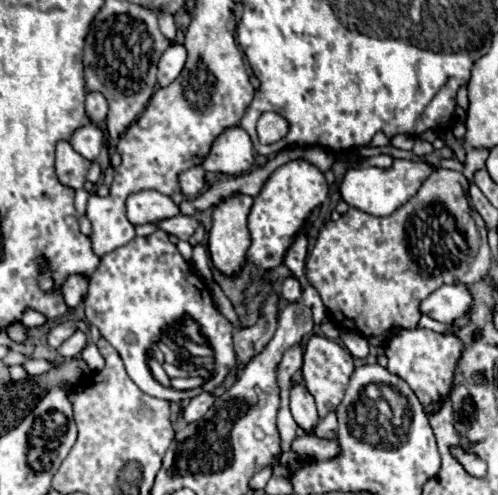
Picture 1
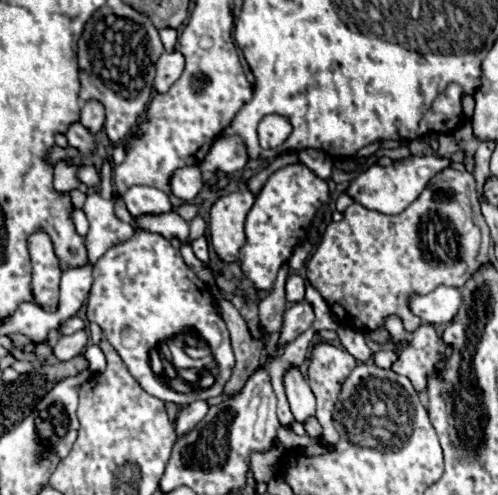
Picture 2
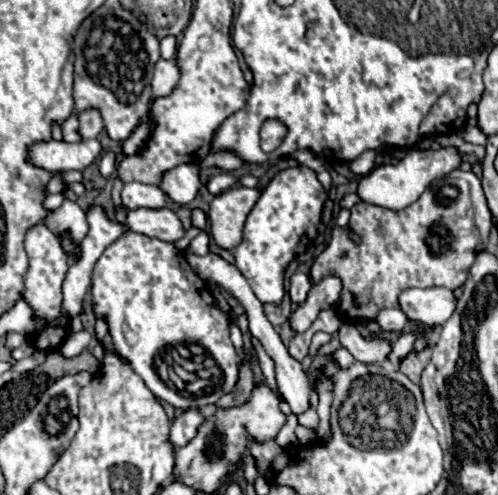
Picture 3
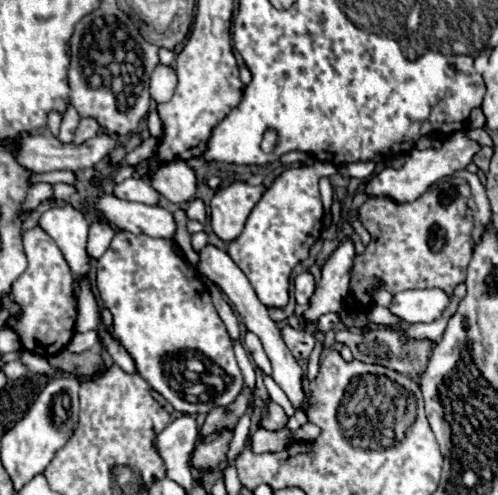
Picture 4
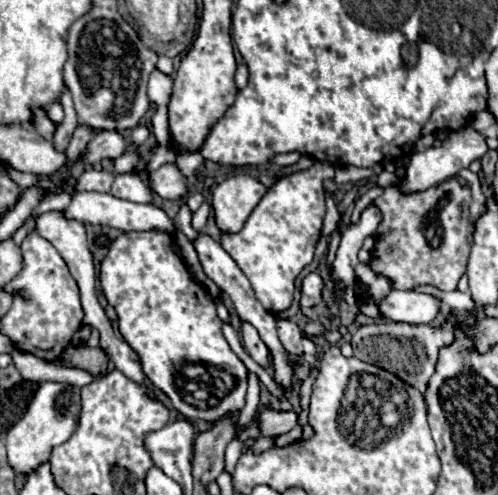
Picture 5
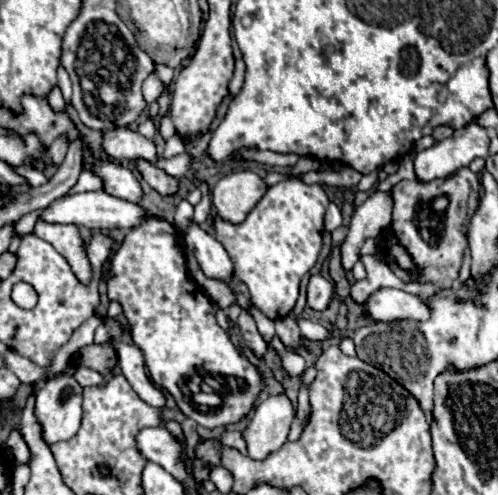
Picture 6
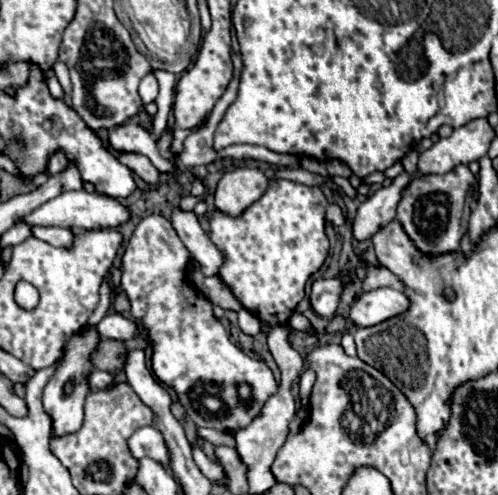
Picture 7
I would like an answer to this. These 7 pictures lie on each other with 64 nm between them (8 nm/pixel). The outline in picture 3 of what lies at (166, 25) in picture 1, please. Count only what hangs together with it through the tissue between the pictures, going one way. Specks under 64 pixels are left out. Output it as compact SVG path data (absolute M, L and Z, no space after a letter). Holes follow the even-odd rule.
M168 36L160 42L160 56L164 60L174 60L176 58L176 38Z

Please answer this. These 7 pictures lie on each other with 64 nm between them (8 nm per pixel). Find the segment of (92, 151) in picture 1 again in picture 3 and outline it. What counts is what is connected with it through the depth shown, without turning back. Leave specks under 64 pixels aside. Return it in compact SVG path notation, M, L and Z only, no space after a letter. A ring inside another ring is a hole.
M70 114L70 118L62 124L62 140L64 142L80 142L78 136L78 114Z

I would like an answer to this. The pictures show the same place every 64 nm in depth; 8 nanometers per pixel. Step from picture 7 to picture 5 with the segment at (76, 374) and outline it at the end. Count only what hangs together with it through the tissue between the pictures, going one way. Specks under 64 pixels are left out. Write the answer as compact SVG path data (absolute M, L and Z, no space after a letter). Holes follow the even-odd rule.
M44 382L34 394L24 418L16 426L12 426L6 436L8 460L14 472L30 474L38 464L46 462L50 458L52 448L66 442L72 436L78 424L78 414L80 414L80 388L78 386Z

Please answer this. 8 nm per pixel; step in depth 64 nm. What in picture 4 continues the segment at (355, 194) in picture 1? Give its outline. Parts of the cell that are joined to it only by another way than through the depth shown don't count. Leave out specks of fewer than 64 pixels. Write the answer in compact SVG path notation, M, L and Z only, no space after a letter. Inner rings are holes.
M464 130L454 132L446 142L442 142L440 148L428 148L428 150L412 150L406 156L406 164L402 168L384 168L380 174L376 174L368 184L366 192L372 196L390 196L396 202L412 202L420 194L424 194L434 182L452 176L458 170L464 170L472 158L482 150L478 142L474 142Z

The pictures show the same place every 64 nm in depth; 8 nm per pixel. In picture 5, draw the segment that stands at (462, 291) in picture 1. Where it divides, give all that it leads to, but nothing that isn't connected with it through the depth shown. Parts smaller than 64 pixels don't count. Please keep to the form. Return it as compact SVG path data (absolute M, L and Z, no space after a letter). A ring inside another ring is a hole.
M392 288L390 294L378 302L378 312L392 322L426 324L438 316L440 306L440 300L434 296Z

